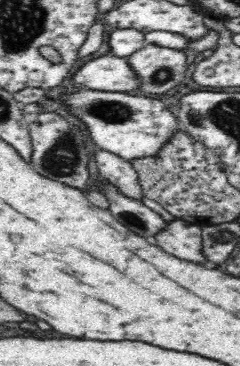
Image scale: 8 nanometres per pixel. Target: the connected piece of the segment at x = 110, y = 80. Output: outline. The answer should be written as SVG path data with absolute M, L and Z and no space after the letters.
M111 53L79 67L73 80L75 84L83 84L84 88L89 90L114 93L129 93L140 89L142 83L126 57L118 57Z

